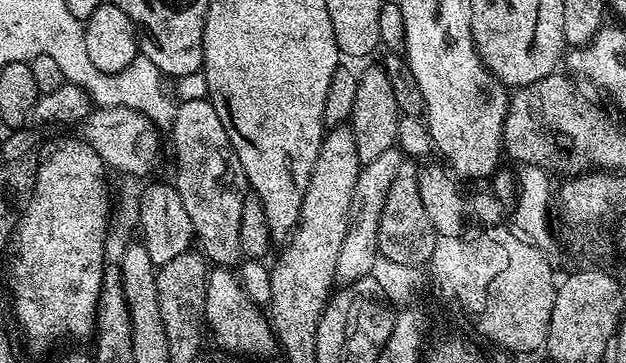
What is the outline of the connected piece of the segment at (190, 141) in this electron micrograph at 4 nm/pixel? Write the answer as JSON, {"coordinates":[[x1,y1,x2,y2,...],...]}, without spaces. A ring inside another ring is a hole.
{"coordinates":[[207,98,183,99,176,107,170,133,172,133,172,150,176,153,174,185,178,196,182,196,182,204,187,214,190,215,192,233,199,249,213,267,239,267,244,258,241,239,242,208,244,201,250,196,250,187,246,180,246,172,242,168,242,160,238,160,238,152,230,144,230,136,226,136,226,128,222,128,222,120,218,120,214,104]]}

